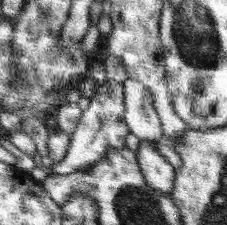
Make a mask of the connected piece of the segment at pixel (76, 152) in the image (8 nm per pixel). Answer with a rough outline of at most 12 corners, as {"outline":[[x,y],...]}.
{"outline":[[123,83],[95,88],[51,179],[125,149]]}

